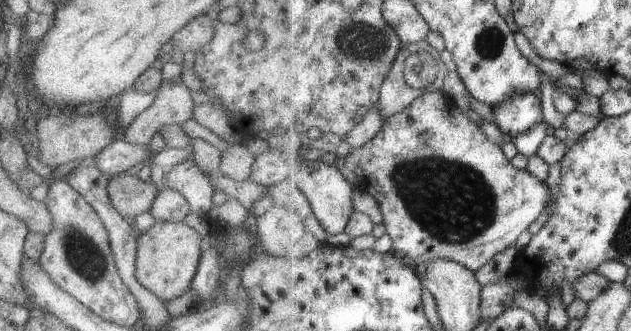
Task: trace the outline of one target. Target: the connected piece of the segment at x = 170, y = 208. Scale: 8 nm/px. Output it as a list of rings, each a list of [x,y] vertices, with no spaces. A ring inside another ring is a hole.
[[[165,187],[161,189],[161,192],[158,192],[148,212],[155,220],[177,223],[183,222],[185,216],[190,214],[191,210],[181,194]]]

